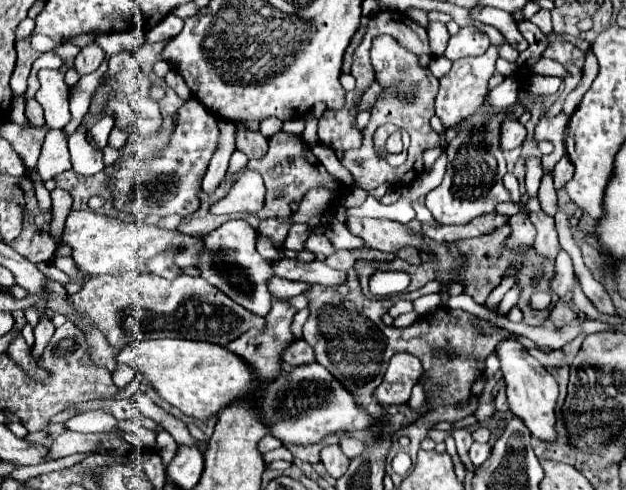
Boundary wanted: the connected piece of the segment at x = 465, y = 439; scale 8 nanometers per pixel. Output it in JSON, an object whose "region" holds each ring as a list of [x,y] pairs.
{"region":[[[441,421],[435,424],[434,429],[448,431],[454,439],[456,439],[456,445],[458,445],[458,453],[460,453],[460,459],[464,463],[464,467],[468,471],[476,471],[476,467],[472,465],[470,457],[468,457],[468,451],[470,451],[470,445],[472,445],[472,435],[467,428],[456,428],[452,423],[447,421]]]}

